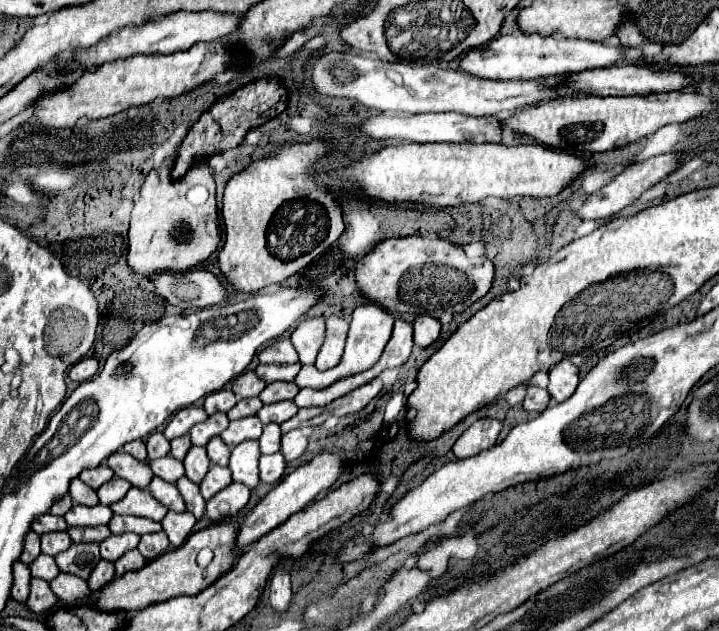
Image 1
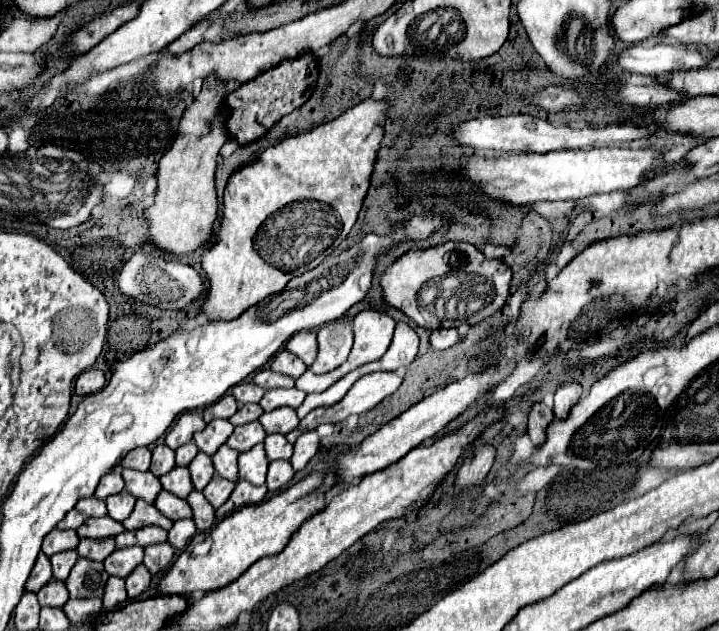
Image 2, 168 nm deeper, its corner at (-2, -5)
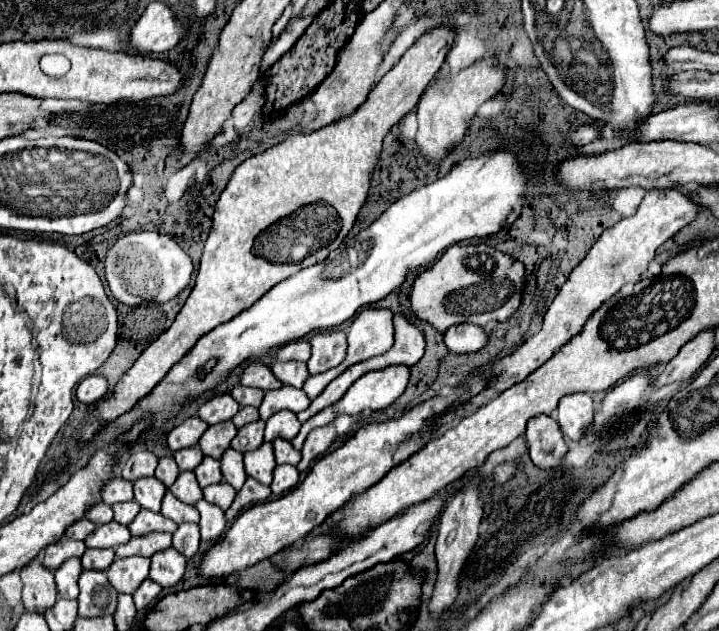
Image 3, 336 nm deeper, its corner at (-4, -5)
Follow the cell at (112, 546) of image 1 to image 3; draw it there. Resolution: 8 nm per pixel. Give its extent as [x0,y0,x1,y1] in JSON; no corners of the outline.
[107,557,149,595]

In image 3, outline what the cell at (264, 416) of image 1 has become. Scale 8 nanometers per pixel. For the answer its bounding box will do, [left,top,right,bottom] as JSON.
[265,411,301,441]

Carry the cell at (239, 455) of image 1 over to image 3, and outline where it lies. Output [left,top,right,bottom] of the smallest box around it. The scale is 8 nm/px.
[245,443,275,485]

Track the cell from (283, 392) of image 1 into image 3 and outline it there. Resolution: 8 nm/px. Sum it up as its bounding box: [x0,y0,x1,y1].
[259,387,309,421]

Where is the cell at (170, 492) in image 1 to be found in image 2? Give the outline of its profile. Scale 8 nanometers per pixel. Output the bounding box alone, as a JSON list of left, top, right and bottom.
[155,491,191,521]

